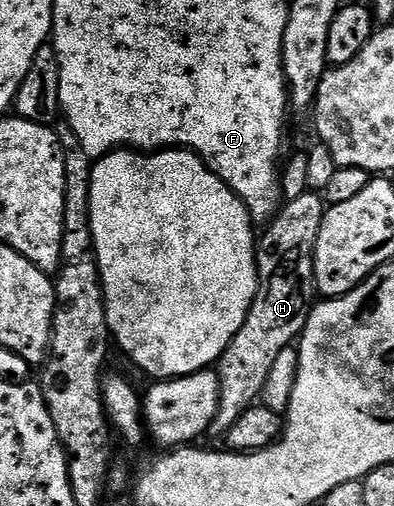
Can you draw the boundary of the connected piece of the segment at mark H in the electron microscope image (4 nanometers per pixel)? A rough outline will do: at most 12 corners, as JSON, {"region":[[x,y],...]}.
{"region":[[289,200],[256,243],[258,288],[218,358],[225,436],[316,306],[327,204]]}

